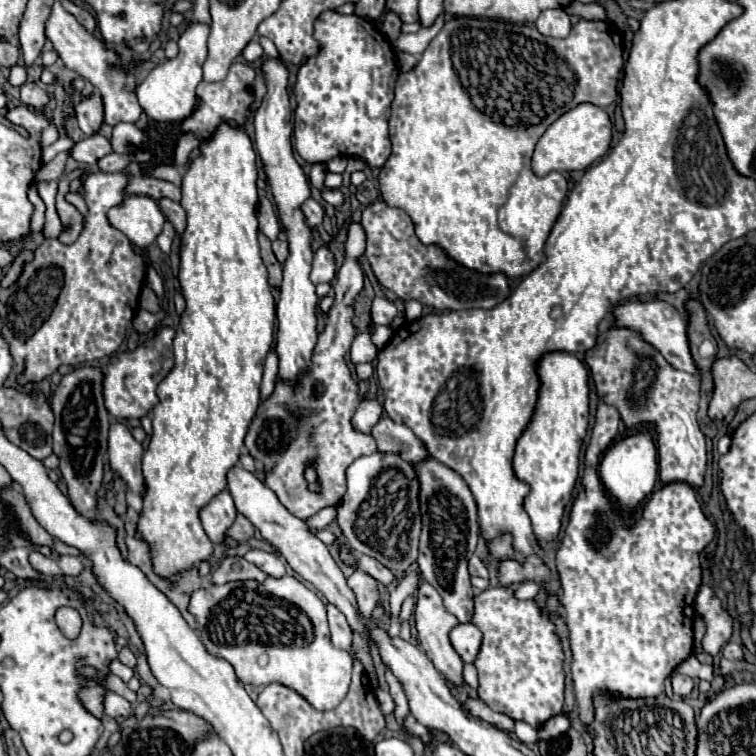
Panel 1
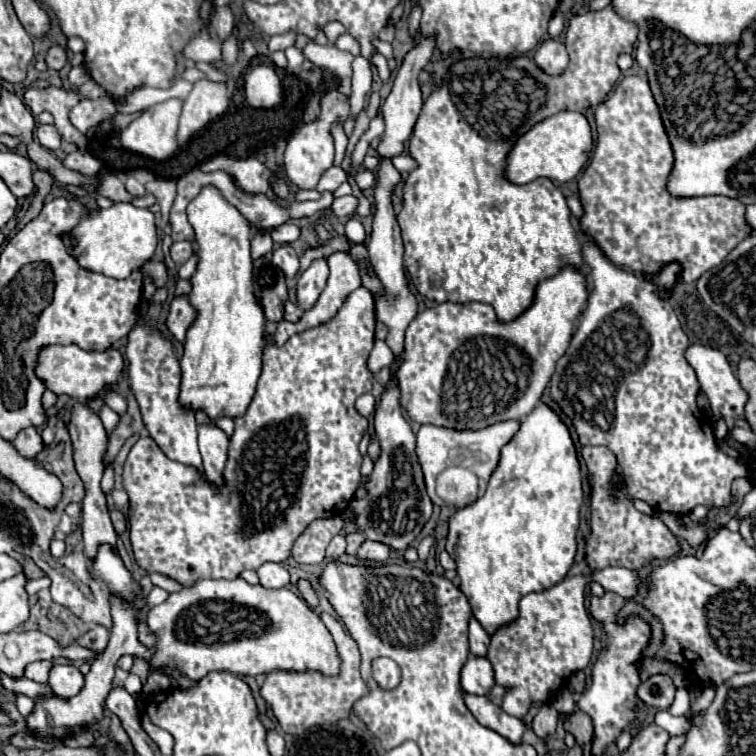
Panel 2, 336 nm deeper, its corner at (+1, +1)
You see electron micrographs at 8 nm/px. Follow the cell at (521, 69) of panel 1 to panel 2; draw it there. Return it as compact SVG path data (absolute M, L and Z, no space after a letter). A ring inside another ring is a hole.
M611 6L599 10L599 12L587 12L587 14L579 14L571 18L571 28L567 30L567 52L569 52L569 66L565 70L563 76L547 76L543 70L537 68L537 64L529 58L529 56L509 56L503 60L483 60L483 58L473 58L473 60L461 60L457 64L451 66L447 78L443 80L441 88L435 90L423 104L423 110L419 114L419 120L415 124L413 136L409 140L409 152L411 156L417 160L419 168L413 170L409 174L409 178L405 180L405 188L403 188L403 210L397 216L401 232L403 232L403 244L405 244L405 268L409 272L411 282L415 284L417 292L433 302L485 302L491 304L497 312L499 322L511 322L513 318L521 316L535 298L535 288L539 282L555 276L563 266L573 266L575 270L581 270L583 266L583 256L581 256L581 242L577 236L575 226L571 224L571 212L567 208L565 196L561 194L561 190L549 180L549 178L539 178L533 180L525 186L519 184L511 184L503 170L505 170L505 158L513 146L513 142L523 136L531 126L535 126L537 122L563 112L563 110L583 110L583 108L595 108L597 104L603 102L603 98L607 96L609 90L613 90L615 82L621 76L621 70L617 66L617 56L627 52L633 52L633 46L637 42L637 26L633 22L627 22L623 18L619 18L615 14L615 10Z

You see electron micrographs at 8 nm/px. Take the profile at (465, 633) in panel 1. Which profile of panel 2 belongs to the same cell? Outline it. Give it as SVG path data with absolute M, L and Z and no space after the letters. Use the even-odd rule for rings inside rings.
M471 654L461 670L461 686L467 694L489 696L491 688L495 686L491 662L487 658L477 658Z

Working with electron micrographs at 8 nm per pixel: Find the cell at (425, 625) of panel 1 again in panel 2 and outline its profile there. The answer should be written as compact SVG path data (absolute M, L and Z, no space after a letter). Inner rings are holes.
M465 694L465 704L473 712L473 716L477 718L477 722L481 726L501 734L503 738L507 738L513 744L521 744L521 736L527 728L519 718L503 712L503 708L495 706L487 696Z

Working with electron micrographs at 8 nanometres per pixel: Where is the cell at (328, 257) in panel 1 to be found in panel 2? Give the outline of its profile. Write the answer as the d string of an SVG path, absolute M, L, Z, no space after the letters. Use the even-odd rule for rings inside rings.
M315 260L297 280L297 304L301 310L315 306L329 276L327 260Z

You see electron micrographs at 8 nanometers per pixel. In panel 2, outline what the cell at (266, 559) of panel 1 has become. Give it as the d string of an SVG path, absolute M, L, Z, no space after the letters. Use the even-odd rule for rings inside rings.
M267 562L257 570L259 582L265 588L285 588L289 586L289 572L283 564L275 564L275 562Z

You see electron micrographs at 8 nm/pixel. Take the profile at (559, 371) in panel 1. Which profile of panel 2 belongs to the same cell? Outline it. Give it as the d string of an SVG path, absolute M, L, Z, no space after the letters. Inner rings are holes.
M541 402L521 422L513 440L503 446L501 462L493 472L485 494L473 504L459 508L449 520L449 530L455 536L447 536L447 552L457 564L459 588L467 596L473 616L487 634L495 634L499 626L517 620L517 606L525 594L549 590L567 576L577 552L581 504L583 490L575 444L561 418Z

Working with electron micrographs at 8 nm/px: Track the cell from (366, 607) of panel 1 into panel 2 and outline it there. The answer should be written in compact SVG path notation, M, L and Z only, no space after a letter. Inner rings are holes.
M365 540L359 546L357 552L359 558L363 560L373 560L373 562L385 562L389 558L389 546L385 546L383 542L373 542L373 540Z

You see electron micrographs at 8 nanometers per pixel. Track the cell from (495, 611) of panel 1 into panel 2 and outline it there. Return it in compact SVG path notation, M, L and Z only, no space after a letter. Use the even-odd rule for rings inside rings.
M603 568L593 574L579 574L565 578L557 586L545 592L533 592L521 598L519 618L507 626L501 626L491 636L487 652L495 670L495 682L507 686L503 698L503 710L515 718L523 718L533 702L551 702L567 678L579 670L585 670L593 654L593 628L583 606L585 586L598 582L605 591L631 598L637 590L637 574L627 568Z

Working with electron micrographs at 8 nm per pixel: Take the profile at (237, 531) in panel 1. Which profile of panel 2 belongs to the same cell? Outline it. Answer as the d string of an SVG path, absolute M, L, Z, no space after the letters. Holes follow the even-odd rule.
M359 286L333 320L293 334L283 346L265 346L257 392L247 412L233 418L235 430L229 440L223 486L213 486L195 466L169 460L151 436L137 440L125 462L123 486L129 494L133 554L145 572L159 572L185 588L201 578L233 580L243 570L257 570L265 562L285 562L293 542L313 520L337 516L349 506L361 482L359 442L369 426L367 418L355 410L355 400L373 388L373 374L367 368L375 340L373 302L373 294Z

